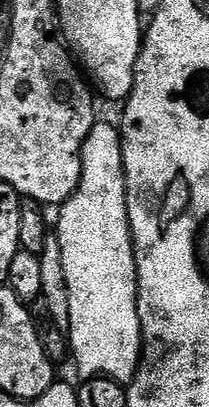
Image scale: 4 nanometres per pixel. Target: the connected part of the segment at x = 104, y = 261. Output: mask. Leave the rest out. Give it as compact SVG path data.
M97 123L93 125L90 135L86 135L86 143L82 147L80 158L82 159L82 175L78 187L72 198L59 206L60 218L57 219L56 225L54 221L54 236L62 251L62 267L66 271L66 287L70 299L70 323L66 330L67 336L70 338L70 353L71 356L72 353L76 356L76 365L80 368L81 378L108 377L111 381L131 383L136 377L136 368L140 365L140 320L136 306L136 260L132 250L132 232L128 226L128 200L126 199L126 179L124 178L124 160L122 159L119 128L115 124Z

